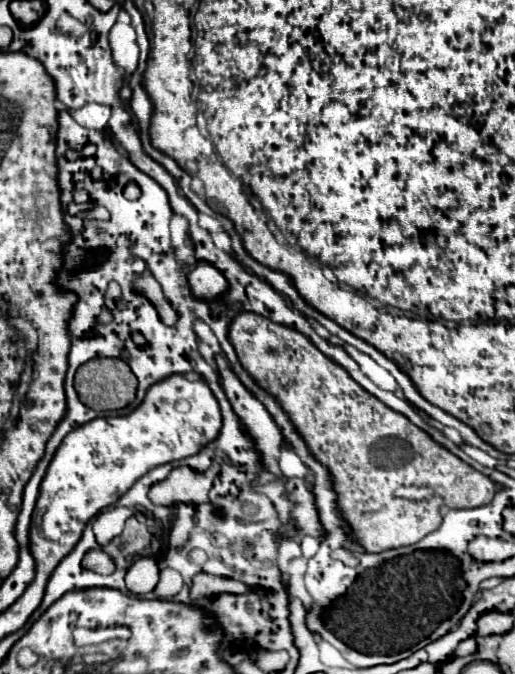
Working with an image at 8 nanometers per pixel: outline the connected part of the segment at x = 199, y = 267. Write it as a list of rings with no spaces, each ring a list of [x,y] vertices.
[[[205,262],[195,264],[189,274],[189,284],[193,294],[205,300],[213,300],[227,290],[227,280],[223,278],[223,274]]]

